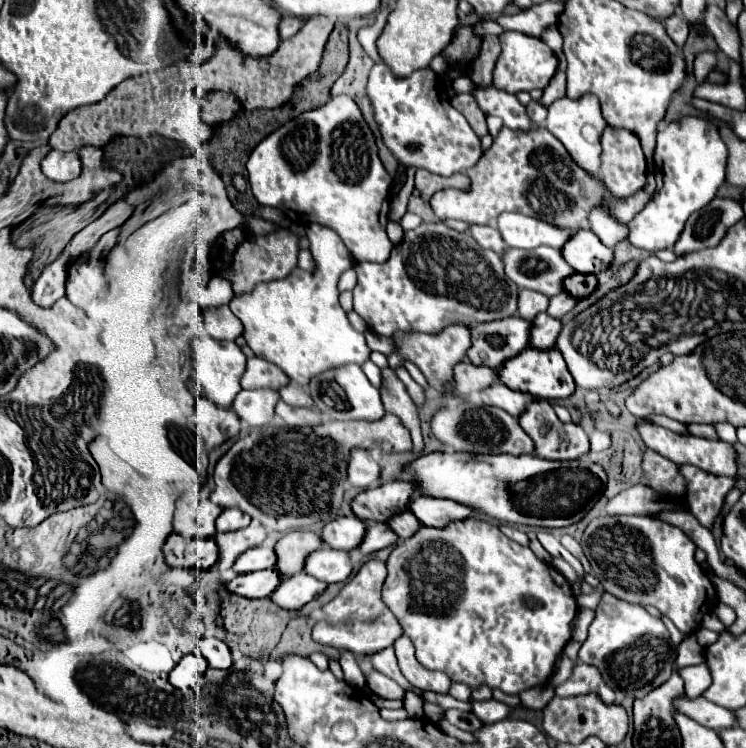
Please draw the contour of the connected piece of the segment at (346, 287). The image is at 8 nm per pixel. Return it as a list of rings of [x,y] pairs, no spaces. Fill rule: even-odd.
[[[348,269],[346,273],[342,273],[340,283],[338,283],[338,289],[340,291],[352,291],[354,285],[356,285],[356,273],[354,273],[354,269]]]

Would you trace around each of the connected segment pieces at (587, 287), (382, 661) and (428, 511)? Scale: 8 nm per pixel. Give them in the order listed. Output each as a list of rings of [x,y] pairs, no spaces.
[[[574,273],[574,275],[570,275],[570,277],[564,279],[564,291],[566,291],[570,297],[574,297],[574,299],[588,297],[594,289],[596,289],[596,279],[594,279],[594,275]]]
[[[388,647],[384,651],[378,651],[372,655],[372,667],[378,669],[380,673],[384,673],[386,677],[394,679],[404,691],[412,691],[414,687],[404,679],[404,675],[400,673],[398,669],[398,663],[396,663],[396,655],[394,655],[394,647]]]
[[[424,495],[410,497],[408,509],[416,515],[416,519],[422,525],[428,525],[428,527],[444,527],[450,521],[466,519],[472,515],[472,509],[468,509],[466,505],[460,505],[448,499],[430,499]]]

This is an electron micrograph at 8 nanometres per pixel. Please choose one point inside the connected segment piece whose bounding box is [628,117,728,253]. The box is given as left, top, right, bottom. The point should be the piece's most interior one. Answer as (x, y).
(689, 160)

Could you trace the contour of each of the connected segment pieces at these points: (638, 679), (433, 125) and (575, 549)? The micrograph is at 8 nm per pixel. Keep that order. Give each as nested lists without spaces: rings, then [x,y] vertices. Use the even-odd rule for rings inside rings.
[[[604,591],[596,607],[596,617],[588,629],[588,639],[578,651],[578,661],[598,667],[604,681],[614,691],[644,697],[672,675],[676,645],[670,641],[668,629],[658,617],[652,617],[640,605],[622,601]]]
[[[378,63],[370,71],[366,91],[382,141],[400,165],[448,177],[466,173],[480,159],[480,139],[466,117],[450,105],[444,81],[430,67],[412,73],[408,79],[396,79],[384,63]]]
[[[564,535],[562,539],[560,539],[560,543],[574,555],[574,557],[578,557],[580,559],[580,563],[584,565],[584,571],[586,573],[590,573],[592,569],[590,569],[590,563],[588,563],[588,559],[584,557],[584,553],[582,553],[582,547],[580,547],[580,543],[574,539],[574,537],[570,537],[570,535]]]

